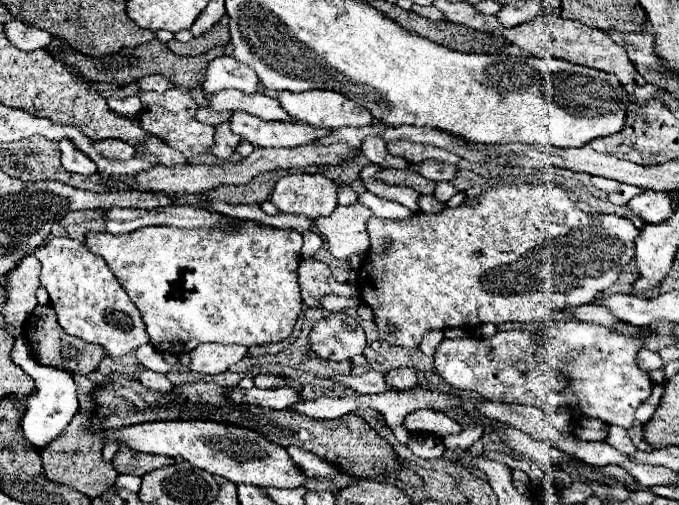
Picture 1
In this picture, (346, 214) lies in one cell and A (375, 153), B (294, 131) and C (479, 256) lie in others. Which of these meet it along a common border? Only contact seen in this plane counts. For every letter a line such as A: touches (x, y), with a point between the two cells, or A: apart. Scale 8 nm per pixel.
A: apart
B: apart
C: touches (368, 234)

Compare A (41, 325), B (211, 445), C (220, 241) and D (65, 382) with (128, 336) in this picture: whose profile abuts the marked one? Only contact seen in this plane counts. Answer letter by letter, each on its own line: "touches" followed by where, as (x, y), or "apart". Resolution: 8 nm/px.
A: touches (73, 334)
B: apart
C: touches (121, 287)
D: apart

